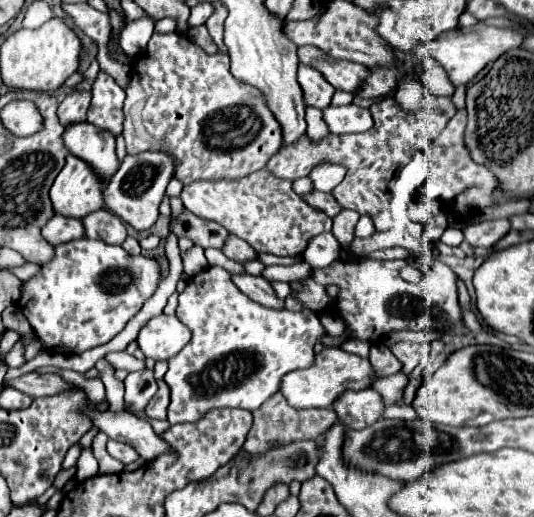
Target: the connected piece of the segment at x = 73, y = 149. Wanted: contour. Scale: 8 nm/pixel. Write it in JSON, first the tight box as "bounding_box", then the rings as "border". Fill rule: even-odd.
{"bounding_box":[62,121,118,183],"border":[[[88,121],[72,123],[64,127],[62,141],[68,151],[80,159],[86,159],[98,175],[104,175],[104,183],[108,183],[114,169],[118,169],[118,157],[114,153],[114,135],[106,129],[98,129]]]}

